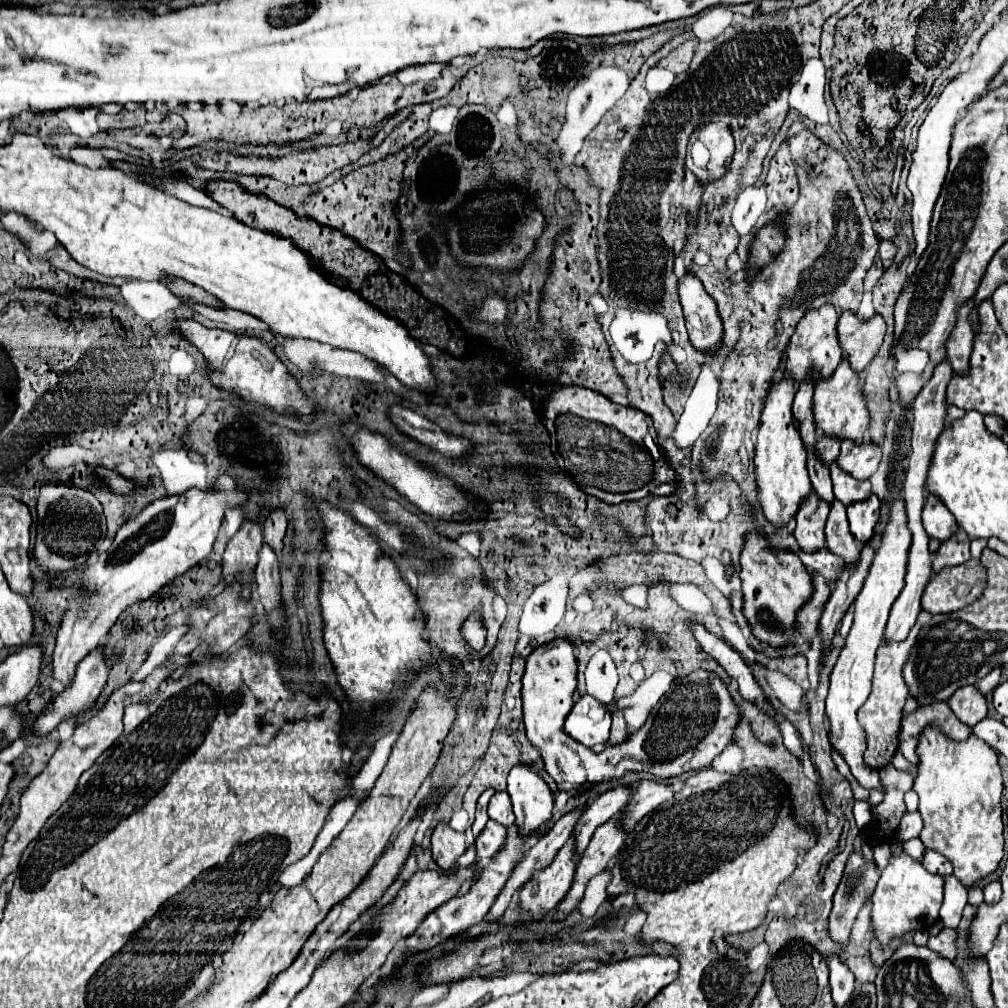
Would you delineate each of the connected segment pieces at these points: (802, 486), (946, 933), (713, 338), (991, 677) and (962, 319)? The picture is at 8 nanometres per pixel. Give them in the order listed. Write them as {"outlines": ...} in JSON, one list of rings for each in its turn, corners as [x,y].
{"outlines":[[[[781,379],[777,385],[771,385],[763,413],[761,413],[761,427],[759,439],[755,447],[755,485],[759,491],[759,505],[765,519],[773,527],[785,527],[795,513],[799,511],[801,503],[811,493],[811,483],[807,475],[807,451],[801,443],[801,435],[793,427],[793,405],[795,397],[795,383],[793,379]]],[[[943,929],[939,935],[929,937],[927,947],[929,947],[931,951],[937,951],[937,955],[941,955],[943,959],[949,959],[951,963],[959,965],[959,963],[957,963],[959,947],[955,945],[955,941],[957,941],[957,931],[955,931],[955,929]]],[[[687,273],[683,279],[679,279],[677,293],[679,293],[687,333],[693,347],[699,351],[719,349],[723,323],[719,319],[717,305],[707,295],[703,283],[695,275]]],[[[997,667],[997,669],[993,669],[987,677],[983,677],[981,681],[977,681],[977,685],[975,685],[975,689],[979,689],[979,691],[993,691],[997,685],[999,685],[999,677],[1001,677],[1001,667]]],[[[973,297],[957,309],[957,323],[945,343],[947,359],[953,371],[963,373],[969,367],[969,355],[973,349],[973,329],[969,323],[969,315],[973,311]]]]}

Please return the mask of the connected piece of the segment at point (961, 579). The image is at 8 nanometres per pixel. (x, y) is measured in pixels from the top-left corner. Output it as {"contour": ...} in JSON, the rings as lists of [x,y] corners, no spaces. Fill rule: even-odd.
{"contour":[[[977,559],[957,567],[943,567],[929,579],[921,597],[921,607],[933,615],[957,611],[979,599],[983,589],[985,567]]]}

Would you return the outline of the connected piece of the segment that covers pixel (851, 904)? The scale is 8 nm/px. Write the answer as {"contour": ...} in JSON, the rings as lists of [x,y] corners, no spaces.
{"contour":[[[859,849],[853,851],[845,867],[843,879],[839,883],[839,889],[835,893],[833,911],[829,915],[829,933],[835,941],[839,943],[849,941],[849,933],[855,923],[855,917],[863,907],[863,903],[873,893],[877,879],[879,873],[875,869],[875,863],[865,861]]]}

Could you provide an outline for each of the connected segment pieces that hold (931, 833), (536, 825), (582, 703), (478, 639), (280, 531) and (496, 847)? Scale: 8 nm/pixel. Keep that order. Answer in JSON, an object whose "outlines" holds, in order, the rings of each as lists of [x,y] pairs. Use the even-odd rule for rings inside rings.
{"outlines":[[[[929,725],[921,733],[921,741],[917,747],[917,755],[921,761],[919,773],[915,777],[915,793],[919,795],[919,813],[923,817],[921,841],[927,849],[941,853],[955,869],[955,877],[965,885],[973,887],[979,879],[991,875],[1001,859],[1003,859],[1003,809],[1001,809],[1001,767],[997,763],[997,753],[981,739],[971,735],[965,741],[947,739],[935,725]]],[[[517,765],[507,777],[507,793],[511,797],[517,833],[529,837],[551,819],[553,795],[545,781],[527,765]]],[[[583,695],[565,721],[565,733],[585,747],[603,745],[609,739],[611,715],[603,703]]],[[[477,617],[467,619],[467,623],[465,623],[465,627],[463,627],[461,631],[463,631],[467,643],[469,643],[475,651],[479,651],[479,649],[485,645],[485,627],[483,627],[483,623],[481,623]]],[[[273,511],[271,519],[265,521],[263,533],[265,533],[265,543],[277,553],[277,557],[281,557],[283,551],[283,537],[287,531],[287,519],[281,511]]],[[[489,821],[487,827],[483,829],[483,833],[477,837],[475,847],[477,847],[477,857],[479,859],[493,859],[493,855],[497,855],[507,841],[507,827],[501,827],[495,821]]]]}

